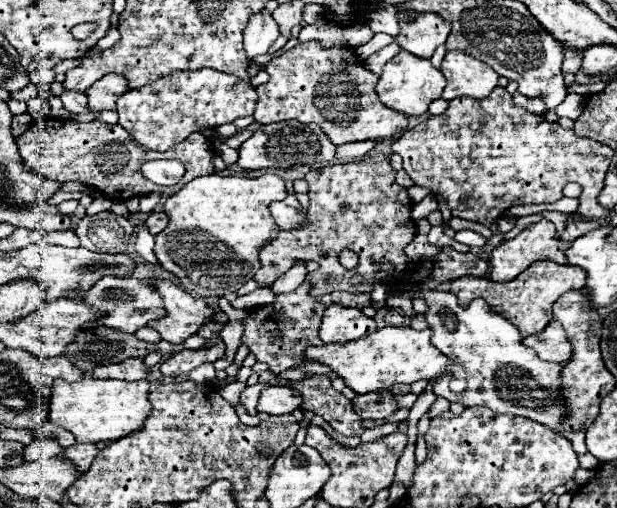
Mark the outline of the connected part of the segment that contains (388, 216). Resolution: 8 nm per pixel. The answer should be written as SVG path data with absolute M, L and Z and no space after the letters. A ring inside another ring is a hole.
M375 155L375 157L365 157L363 161L355 161L355 163L335 163L327 165L323 169L313 169L305 175L307 183L309 183L309 223L301 229L301 231L281 231L279 237L265 245L261 249L261 269L257 271L257 275L253 277L259 287L271 287L283 273L287 273L297 261L317 261L321 267L315 273L307 275L307 281L311 283L311 295L319 297L323 293L333 293L333 291L349 291L349 293L371 293L373 285L385 285L387 291L397 293L401 291L403 283L409 279L415 279L415 283L425 283L429 289L437 289L439 283L445 281L453 281L461 275L473 275L473 277L485 277L487 275L487 261L483 261L479 255L475 253L459 253L453 247L443 247L437 255L435 261L413 261L405 255L405 245L413 241L413 237L417 235L417 225L411 219L411 209L413 209L413 201L409 199L409 193L399 187L395 183L395 169L389 169L389 157L385 155ZM319 175L327 175L327 179L319 179ZM343 249L351 249L359 255L359 265L353 271L347 271L341 263L339 263L339 253ZM435 271L435 281L429 281L429 277ZM353 275L363 275L365 283L361 287L349 287L349 279Z

